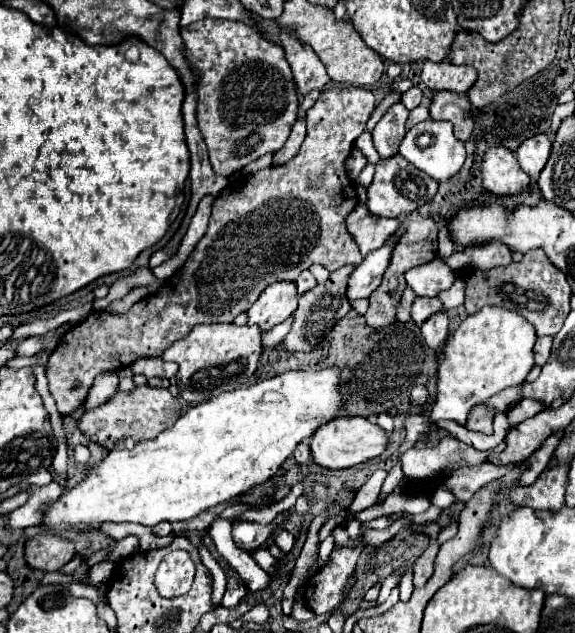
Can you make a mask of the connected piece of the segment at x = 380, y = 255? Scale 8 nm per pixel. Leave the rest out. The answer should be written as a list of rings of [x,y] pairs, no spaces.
[[[399,228],[396,234],[386,241],[386,245],[382,245],[374,253],[366,255],[364,261],[354,269],[354,273],[348,279],[348,293],[346,293],[350,301],[370,297],[370,293],[380,285],[382,273],[386,271],[386,267],[390,263],[390,253],[392,253],[396,237],[400,233],[402,233],[402,229]]]

